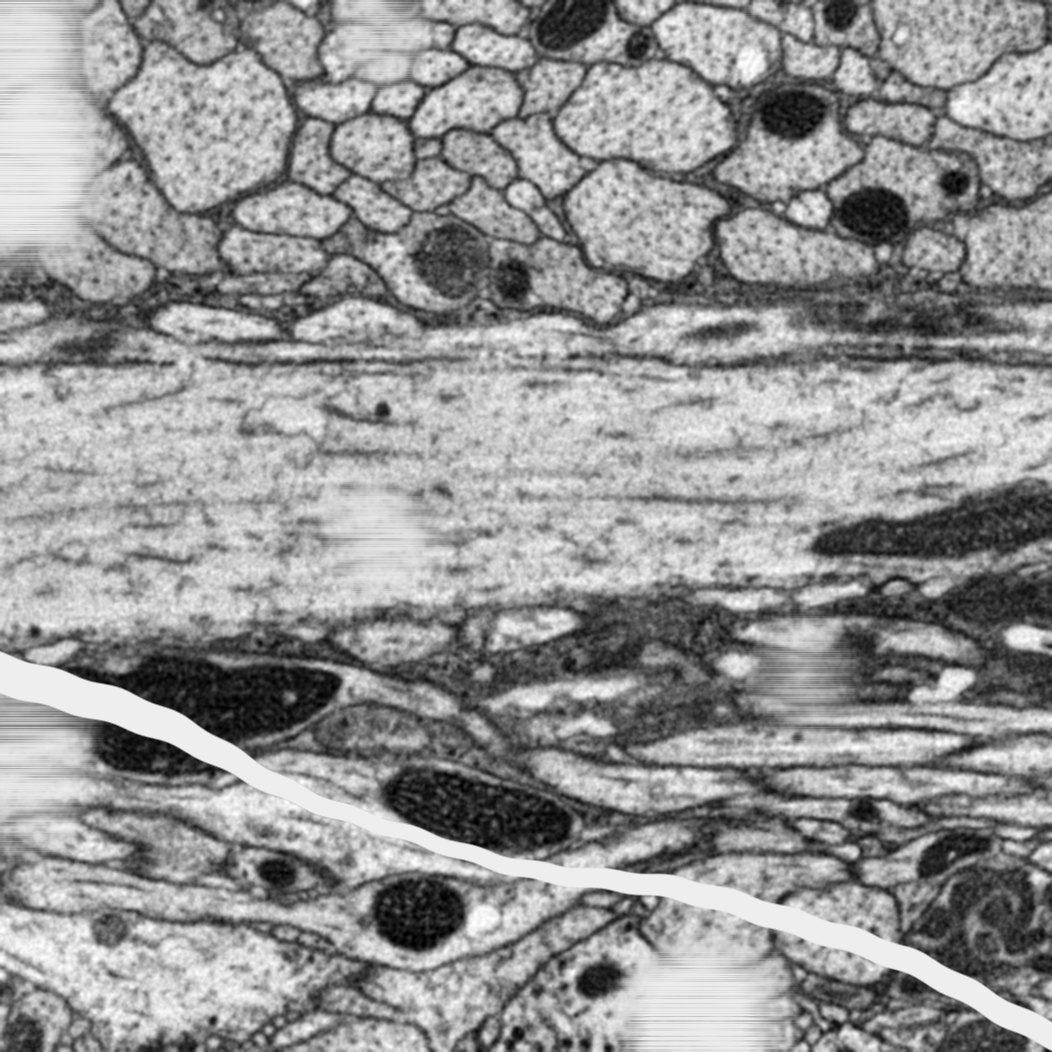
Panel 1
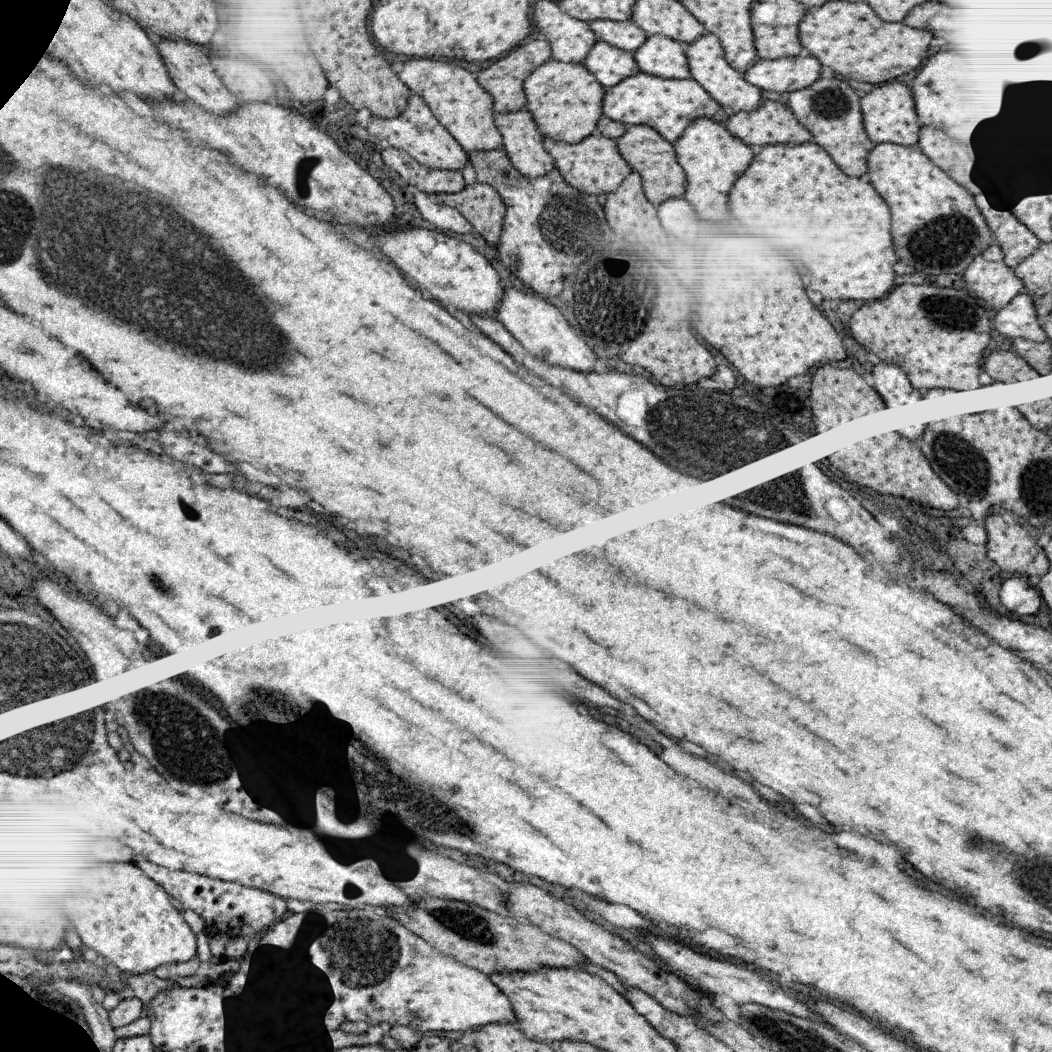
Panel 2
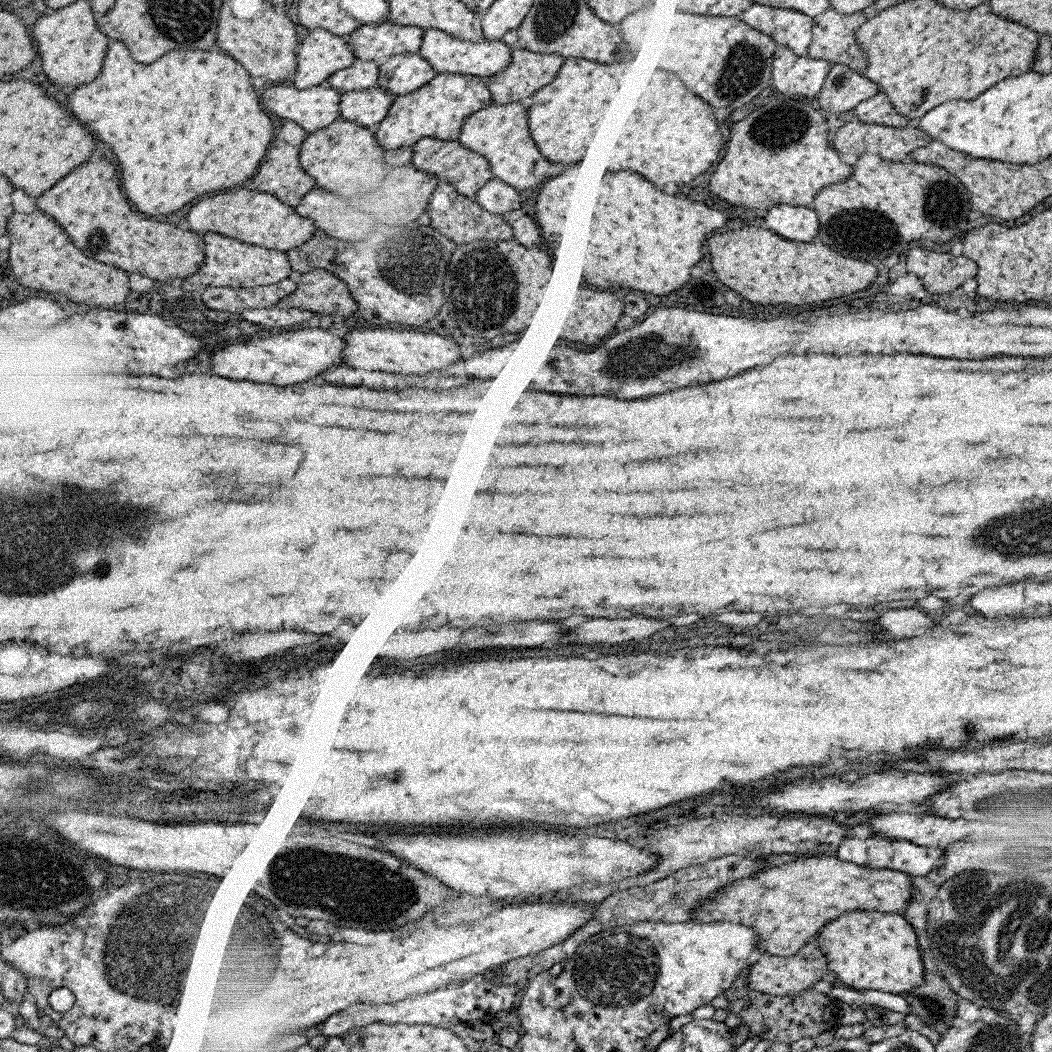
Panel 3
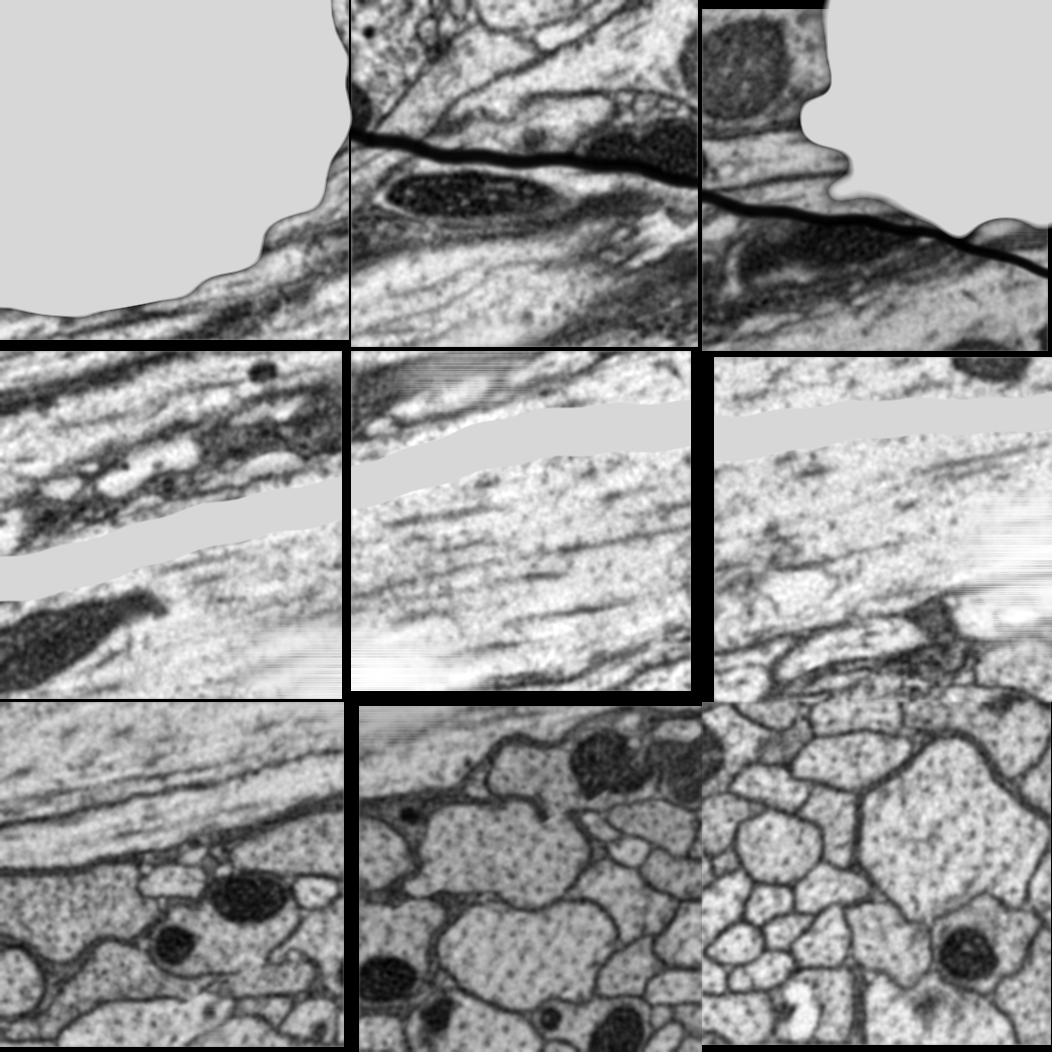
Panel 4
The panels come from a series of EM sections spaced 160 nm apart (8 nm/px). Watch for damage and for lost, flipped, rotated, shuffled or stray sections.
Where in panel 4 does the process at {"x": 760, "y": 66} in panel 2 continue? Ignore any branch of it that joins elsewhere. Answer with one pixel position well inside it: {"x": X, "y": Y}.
{"x": 660, "y": 1046}

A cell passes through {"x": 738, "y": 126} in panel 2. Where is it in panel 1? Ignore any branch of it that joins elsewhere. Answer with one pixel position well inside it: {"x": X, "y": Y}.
{"x": 548, "y": 85}

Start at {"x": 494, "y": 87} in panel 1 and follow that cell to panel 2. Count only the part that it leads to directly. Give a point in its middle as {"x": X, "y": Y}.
{"x": 669, "y": 108}

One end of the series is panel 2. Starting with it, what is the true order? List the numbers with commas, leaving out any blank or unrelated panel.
2, 3, 4, 1

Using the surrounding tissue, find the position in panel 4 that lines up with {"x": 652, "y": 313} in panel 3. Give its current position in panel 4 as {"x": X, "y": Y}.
{"x": 463, "y": 784}

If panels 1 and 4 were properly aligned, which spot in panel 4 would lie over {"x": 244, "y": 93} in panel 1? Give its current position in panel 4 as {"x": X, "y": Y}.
{"x": 907, "y": 874}

